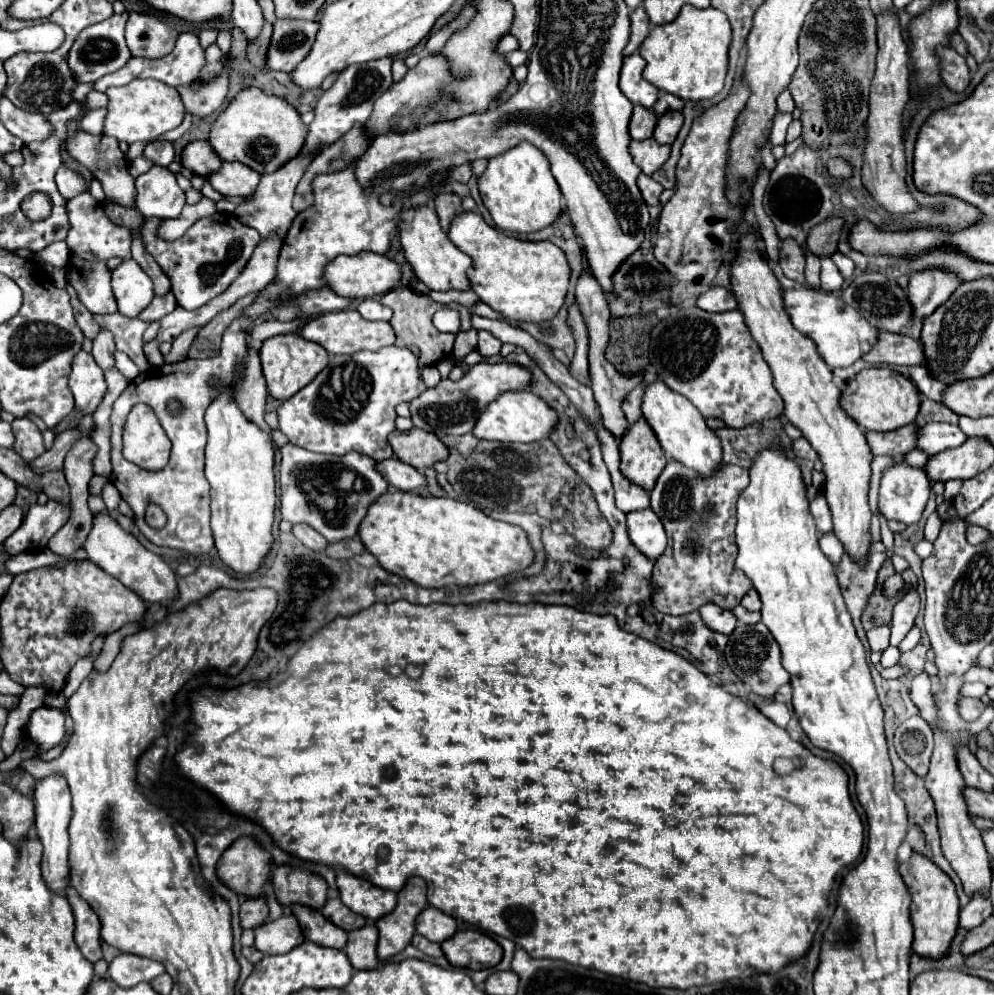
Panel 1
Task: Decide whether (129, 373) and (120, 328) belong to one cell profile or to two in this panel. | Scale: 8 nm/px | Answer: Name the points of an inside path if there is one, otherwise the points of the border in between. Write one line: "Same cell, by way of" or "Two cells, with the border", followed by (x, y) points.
Two cells, with the border (117, 350), (126, 353), (136, 363), (141, 372)

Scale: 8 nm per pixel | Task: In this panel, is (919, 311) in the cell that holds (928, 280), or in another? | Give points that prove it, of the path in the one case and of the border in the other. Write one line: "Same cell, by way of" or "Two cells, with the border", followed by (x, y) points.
Same cell, by way of (918, 308)

